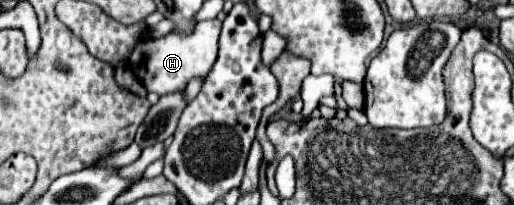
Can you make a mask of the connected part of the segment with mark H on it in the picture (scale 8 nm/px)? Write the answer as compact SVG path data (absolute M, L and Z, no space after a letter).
M217 18L200 21L196 24L194 32L190 35L166 34L164 38L152 40L142 38L138 48L140 50L140 64L138 64L138 78L148 92L156 94L170 94L174 90L184 90L188 80L194 76L206 78L210 68L218 55L218 41L222 22Z

